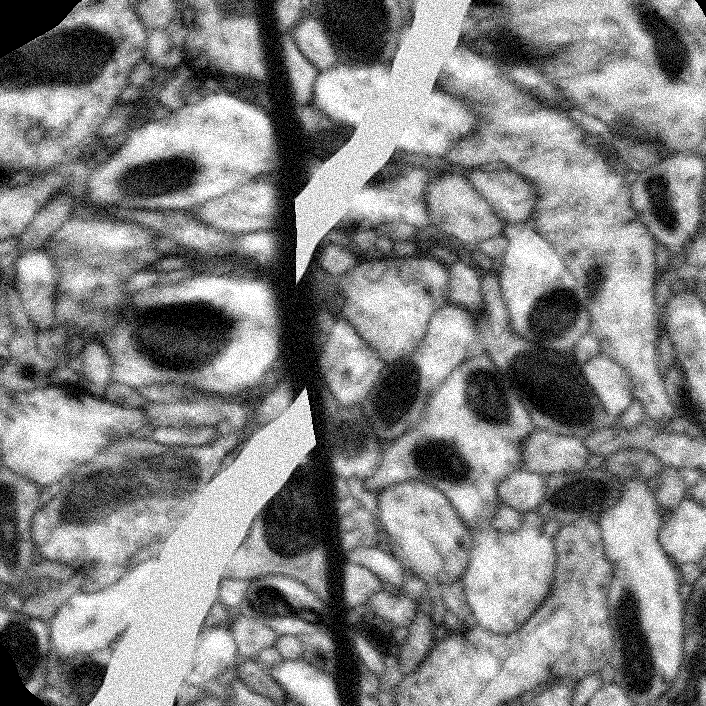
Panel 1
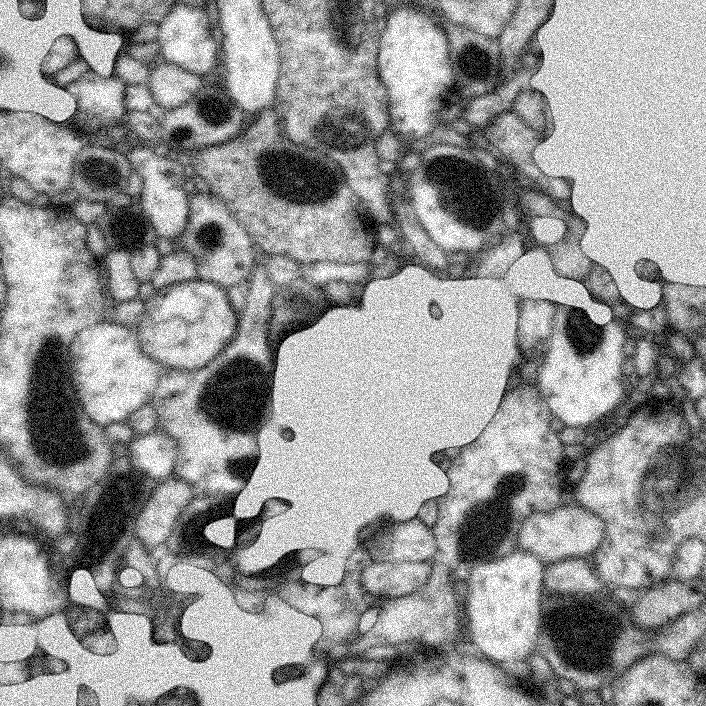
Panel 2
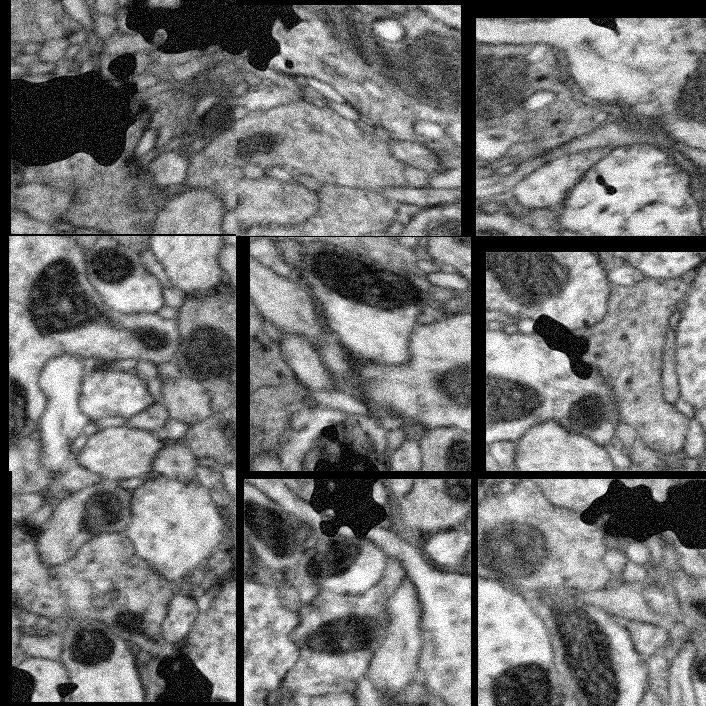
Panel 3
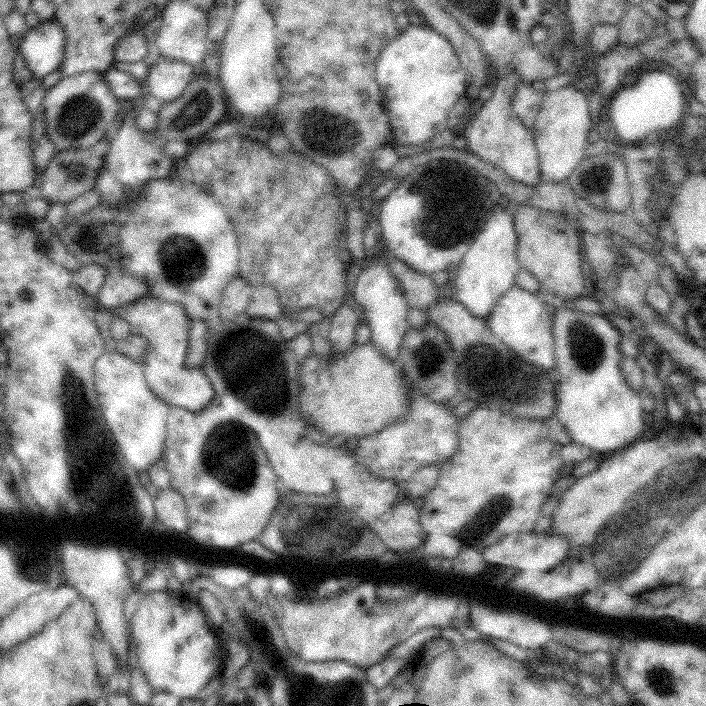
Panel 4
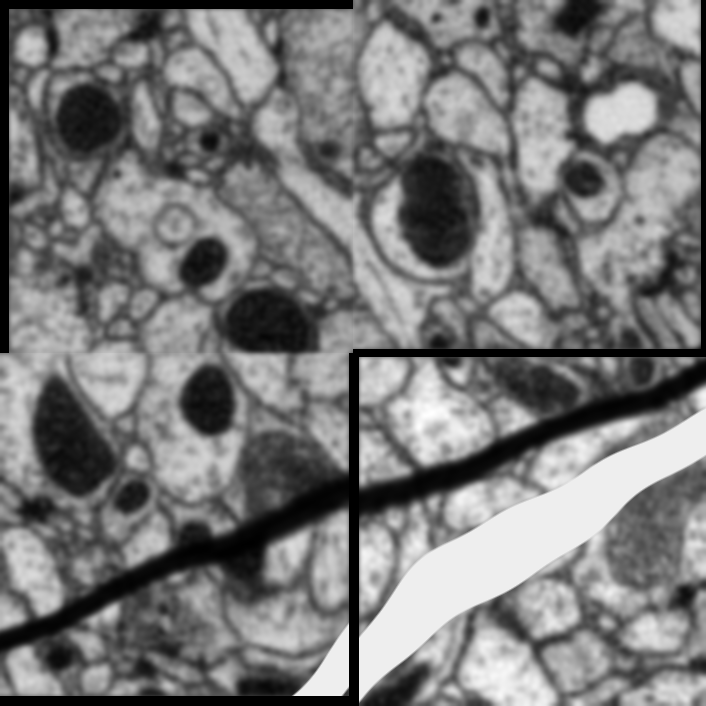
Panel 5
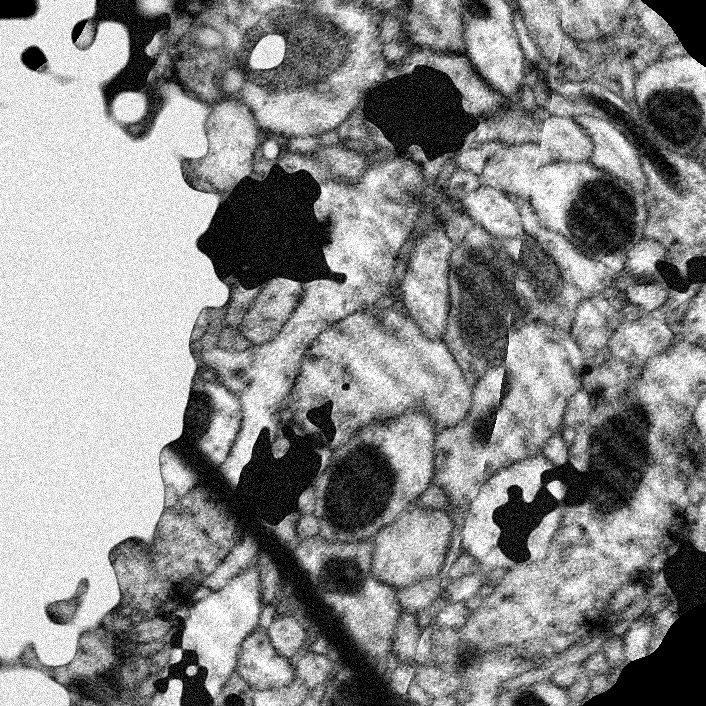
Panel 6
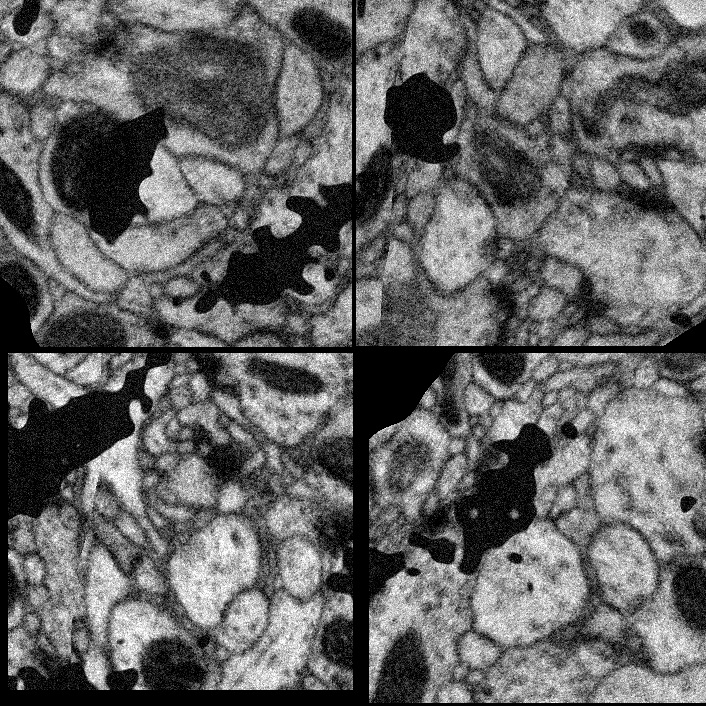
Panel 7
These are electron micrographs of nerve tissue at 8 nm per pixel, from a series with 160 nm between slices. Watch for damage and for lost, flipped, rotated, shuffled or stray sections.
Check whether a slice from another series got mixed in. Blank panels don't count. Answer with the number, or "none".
3

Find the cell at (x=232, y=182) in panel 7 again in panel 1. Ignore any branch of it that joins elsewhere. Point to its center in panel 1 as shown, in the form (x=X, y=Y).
(x=461, y=211)

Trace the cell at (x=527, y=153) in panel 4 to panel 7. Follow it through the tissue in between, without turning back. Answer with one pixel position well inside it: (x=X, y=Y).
(x=245, y=623)

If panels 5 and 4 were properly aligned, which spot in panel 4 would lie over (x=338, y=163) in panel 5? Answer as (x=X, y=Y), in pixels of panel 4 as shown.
(x=331, y=153)

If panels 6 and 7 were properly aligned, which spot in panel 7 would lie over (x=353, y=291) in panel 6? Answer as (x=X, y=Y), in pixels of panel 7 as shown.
(x=370, y=77)

